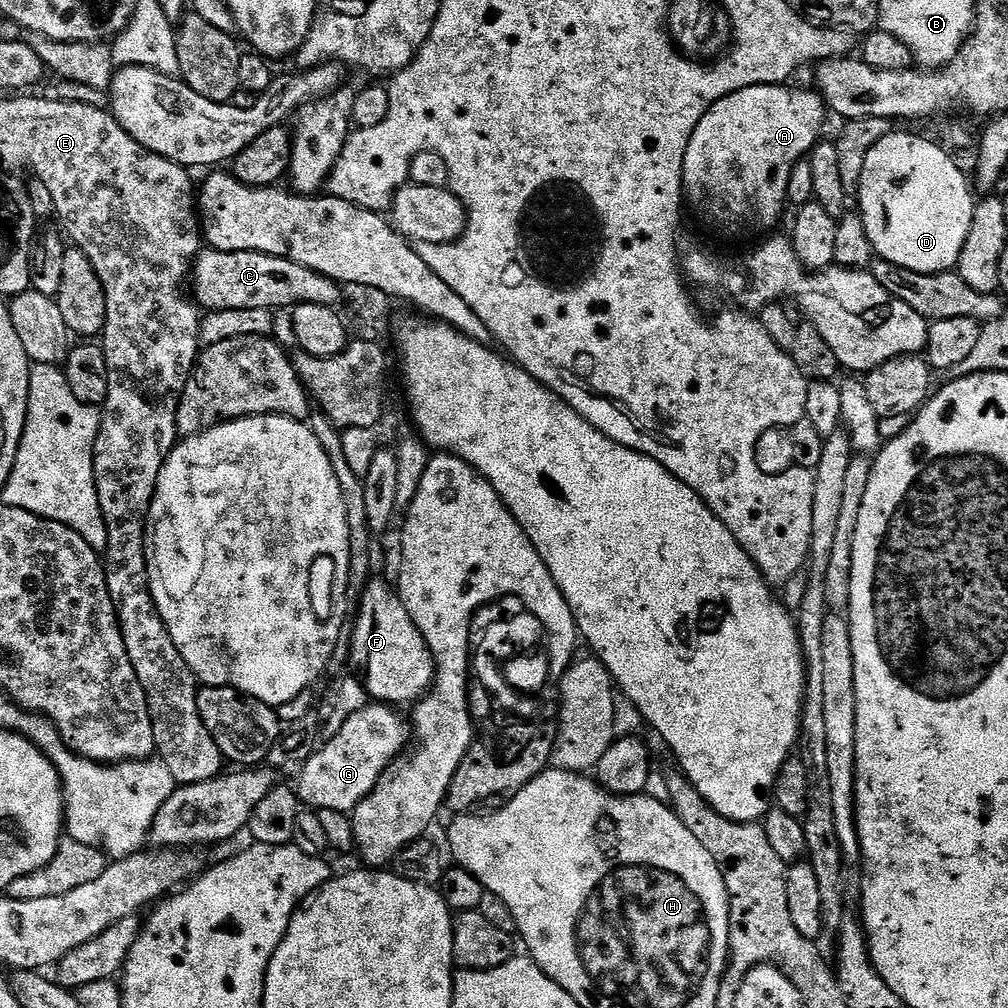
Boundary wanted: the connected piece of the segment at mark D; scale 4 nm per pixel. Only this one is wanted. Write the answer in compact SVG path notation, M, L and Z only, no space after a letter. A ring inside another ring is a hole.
M888 131L870 146L870 154L866 154L866 162L862 165L858 189L858 211L866 222L866 234L870 234L873 253L906 270L918 270L924 274L953 271L962 254L962 246L966 246L966 234L970 234L974 207L971 191L969 177L968 180L964 177L963 170L948 157L946 149L912 132Z

